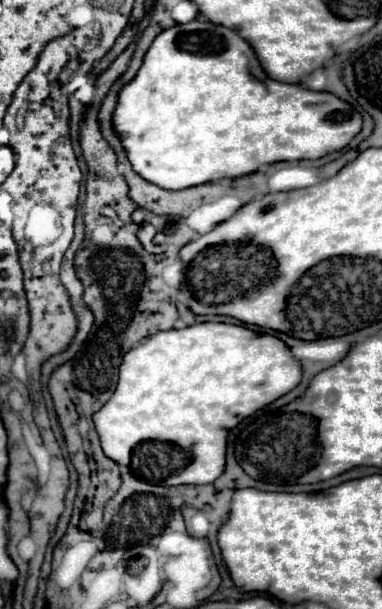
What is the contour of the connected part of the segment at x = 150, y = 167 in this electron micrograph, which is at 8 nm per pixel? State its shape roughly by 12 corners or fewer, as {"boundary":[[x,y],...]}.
{"boundary":[[234,29],[156,35],[118,91],[132,169],[178,191],[360,131]]}

